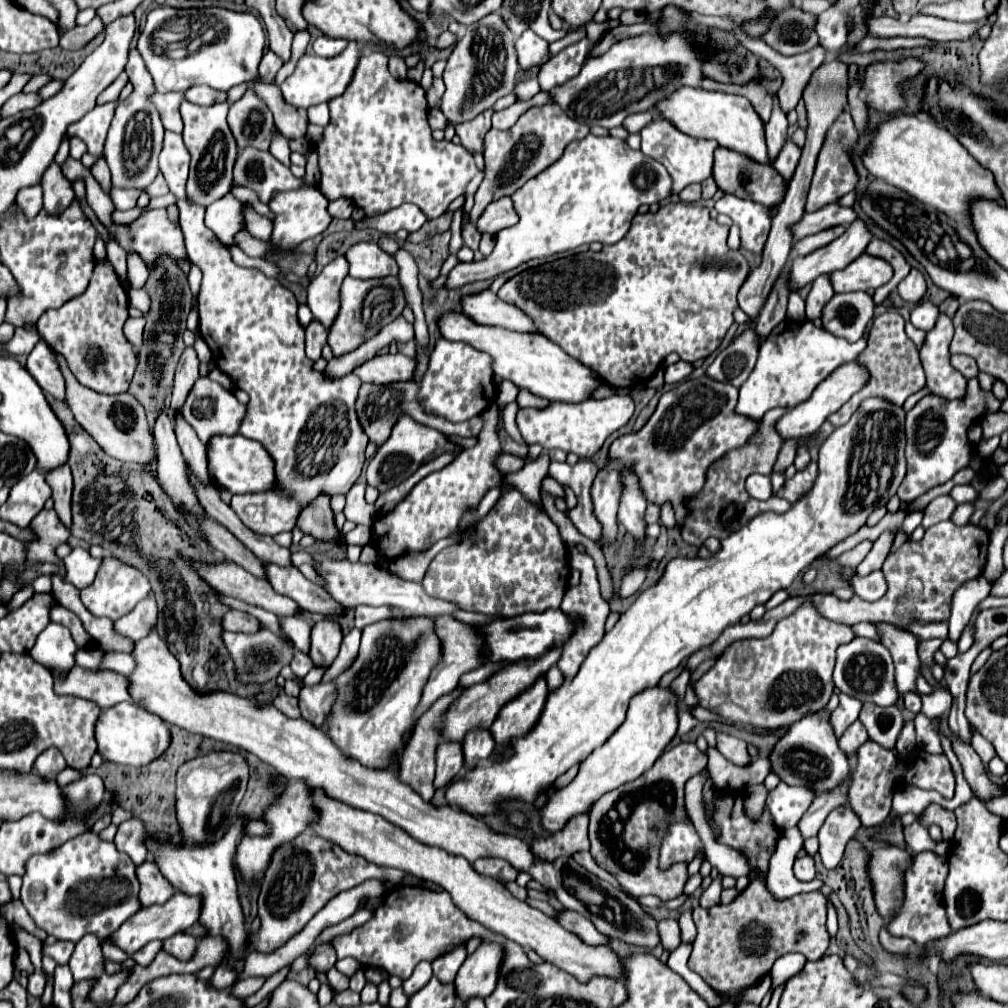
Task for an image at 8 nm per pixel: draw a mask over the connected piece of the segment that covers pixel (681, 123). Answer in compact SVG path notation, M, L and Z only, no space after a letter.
M684 86L684 90L676 90L676 94L672 94L672 98L664 98L664 102L658 102L656 108L666 120L670 120L684 134L716 140L720 146L730 148L738 154L744 154L750 160L760 162L760 164L770 162L768 146L766 146L766 138L764 138L764 122L744 96L708 92L704 88L692 90L692 88Z

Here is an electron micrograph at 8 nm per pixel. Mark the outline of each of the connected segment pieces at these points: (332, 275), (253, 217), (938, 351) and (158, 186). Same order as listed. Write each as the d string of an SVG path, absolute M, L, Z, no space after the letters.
M344 256L332 260L324 270L310 280L308 286L308 306L316 320L320 320L326 328L336 318L336 310L340 308L338 290L342 280L348 276L348 260Z
M246 210L246 220L248 220L248 228L250 234L256 238L268 238L268 234L272 234L272 222L270 218L264 218L252 210Z
M946 314L938 316L936 326L926 332L924 344L920 348L922 368L926 372L926 386L932 394L944 398L962 398L966 390L966 378L950 364L950 342L954 326Z
M158 174L156 182L154 182L152 186L148 186L148 188L146 188L146 192L150 194L150 198L154 198L154 196L164 196L164 194L168 194L168 186L166 186L166 182L164 182L162 174Z

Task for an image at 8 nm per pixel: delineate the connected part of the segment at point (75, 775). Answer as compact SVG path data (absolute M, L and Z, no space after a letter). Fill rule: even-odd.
M64 768L58 776L56 776L56 782L60 784L60 786L68 786L70 782L74 782L74 780L78 780L78 778L82 778L82 772L78 772L76 768Z

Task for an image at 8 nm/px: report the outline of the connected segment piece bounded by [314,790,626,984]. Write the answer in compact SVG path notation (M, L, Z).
M316 790L316 800L320 800L320 826L314 826L316 834L322 838L328 838L342 846L350 854L364 856L366 860L386 866L386 868L398 868L412 876L418 876L426 882L434 882L442 886L446 892L450 892L454 904L472 920L480 922L488 930L506 936L508 940L514 940L526 950L534 950L544 962L550 962L558 966L560 970L566 970L576 980L590 982L596 976L606 976L616 982L626 980L624 974L624 962L622 958L610 948L610 946L590 946L584 940L580 940L576 934L562 928L554 918L546 916L538 908L528 906L526 902L514 898L506 886L500 886L494 878L488 878L484 874L476 874L464 858L456 858L440 848L422 844L414 840L408 832L400 830L398 826L390 824L386 818L380 818L378 814L352 808L340 800L328 798L322 790Z

